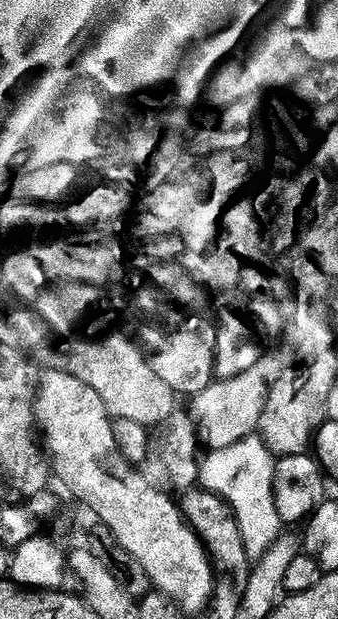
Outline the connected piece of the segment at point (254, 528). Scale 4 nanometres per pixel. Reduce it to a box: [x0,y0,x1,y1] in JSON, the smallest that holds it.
[198,436,281,555]

